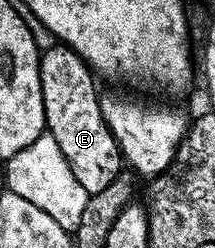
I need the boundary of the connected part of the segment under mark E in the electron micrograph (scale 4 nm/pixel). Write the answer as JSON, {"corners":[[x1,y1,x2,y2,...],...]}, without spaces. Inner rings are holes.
{"corners":[[53,46,47,51,45,48,38,61,46,131,56,137,56,145,60,145,64,161,68,161,68,169,72,169,76,181,84,185,87,196,95,195,112,185,112,181,123,174,122,151,102,116,100,90,94,84,95,72,91,71,88,64,71,47]]}

